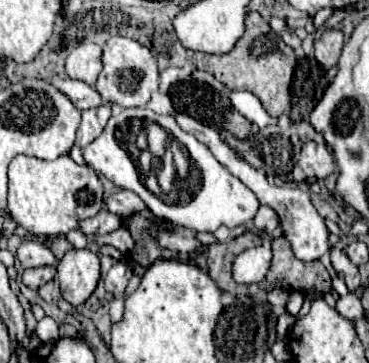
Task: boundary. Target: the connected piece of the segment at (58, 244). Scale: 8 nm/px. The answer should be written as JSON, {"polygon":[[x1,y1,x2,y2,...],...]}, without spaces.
{"polygon":[[65,236,49,238,49,240,47,240,47,246,49,246,49,250,55,254,55,258,57,258,57,260,61,260,61,258,63,258,63,254,65,254,67,250,73,250,73,244,71,244]]}

